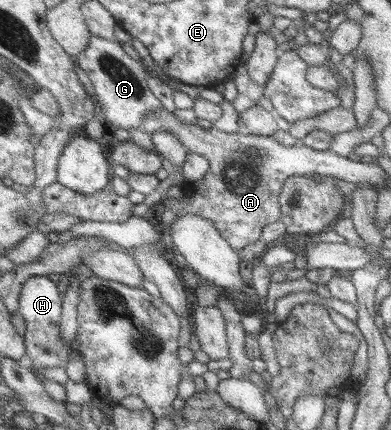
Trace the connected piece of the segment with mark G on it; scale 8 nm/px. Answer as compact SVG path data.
M94 35L89 48L77 59L93 82L101 119L108 129L139 129L147 116L165 109L163 101L151 90L149 68L143 61L131 58L121 43Z

